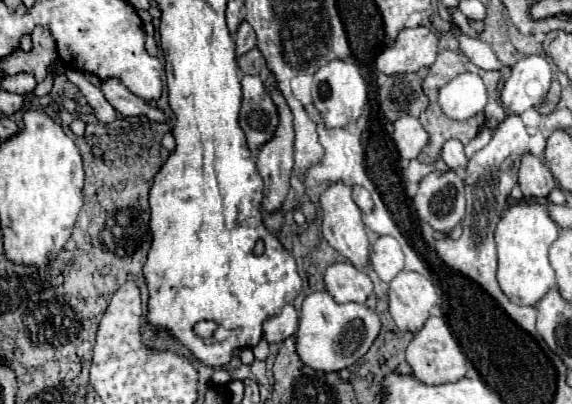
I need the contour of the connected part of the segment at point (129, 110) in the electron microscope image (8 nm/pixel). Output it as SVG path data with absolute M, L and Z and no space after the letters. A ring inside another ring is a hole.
M118 79L104 81L102 93L110 101L110 105L122 115L146 115L150 121L156 121L156 123L170 121L170 117L160 107L152 107L148 101L136 97Z

